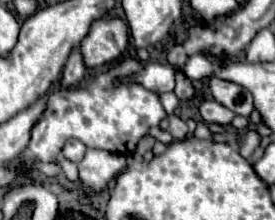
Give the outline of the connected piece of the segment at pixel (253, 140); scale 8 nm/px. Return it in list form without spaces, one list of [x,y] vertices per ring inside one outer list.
[[[249,130],[249,132],[245,134],[241,146],[239,146],[239,154],[241,154],[243,158],[249,158],[257,146],[259,146],[259,134],[257,134],[255,130]]]

